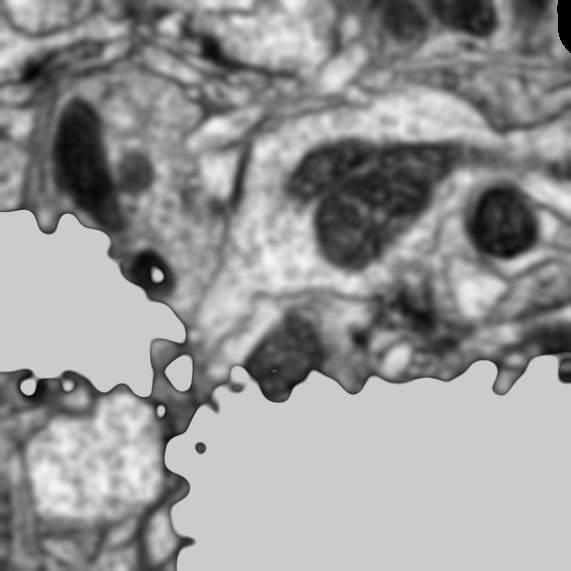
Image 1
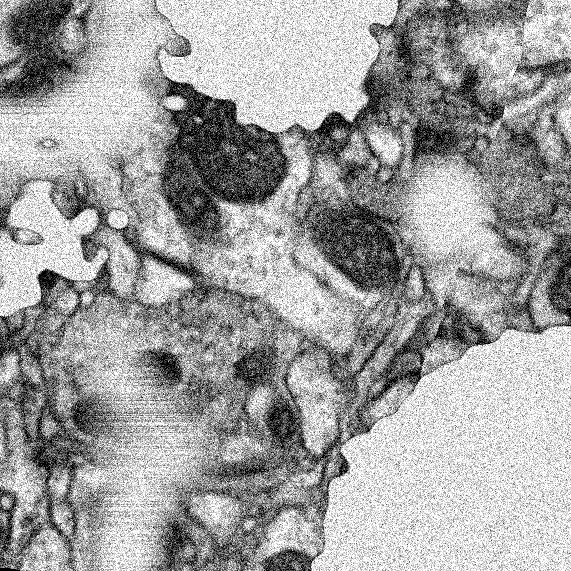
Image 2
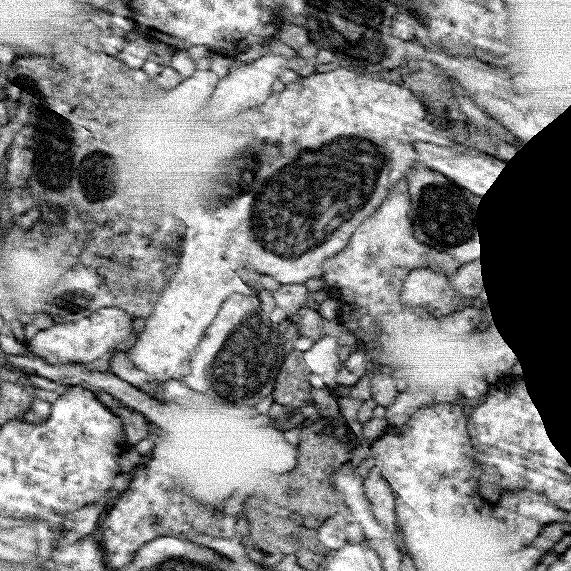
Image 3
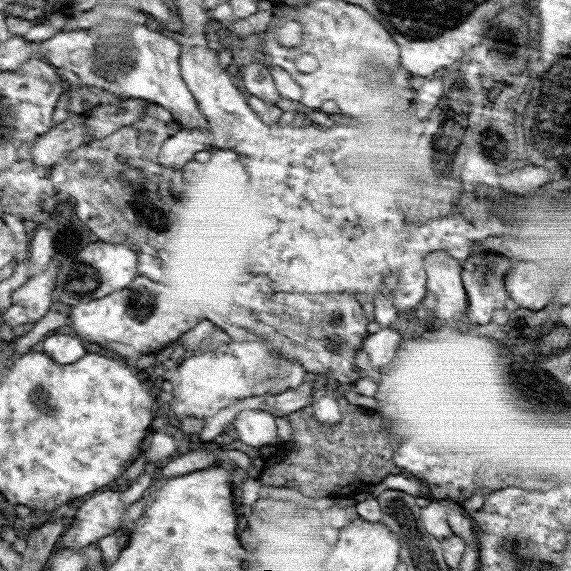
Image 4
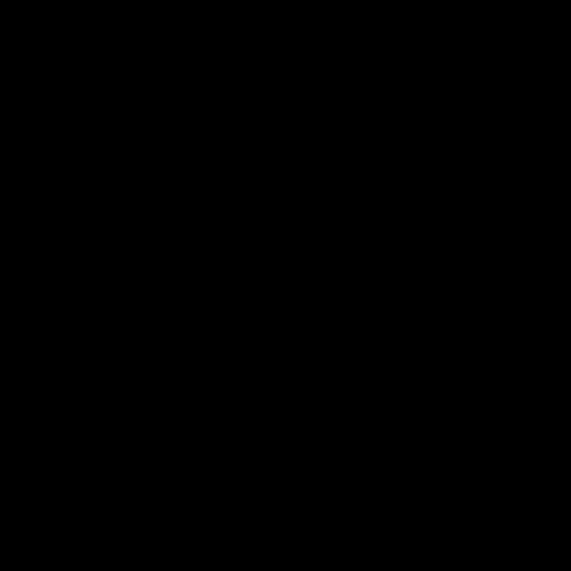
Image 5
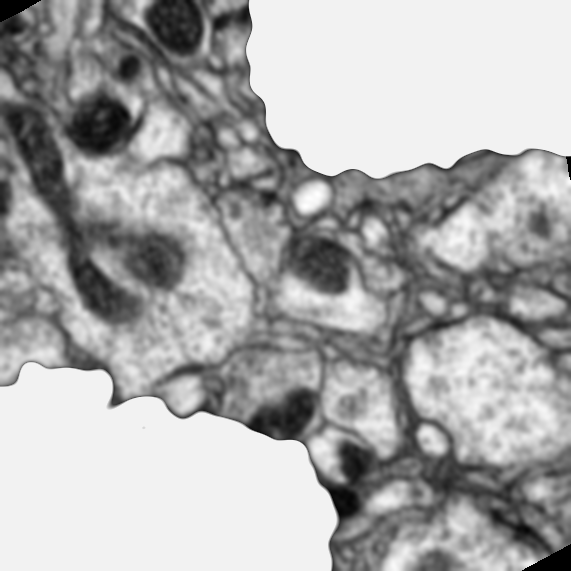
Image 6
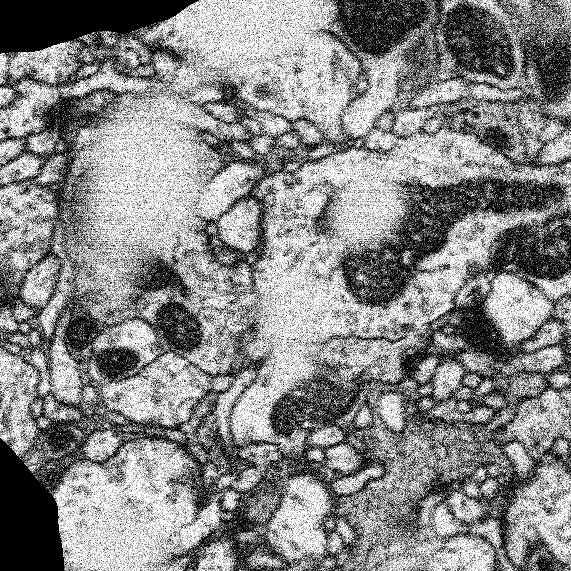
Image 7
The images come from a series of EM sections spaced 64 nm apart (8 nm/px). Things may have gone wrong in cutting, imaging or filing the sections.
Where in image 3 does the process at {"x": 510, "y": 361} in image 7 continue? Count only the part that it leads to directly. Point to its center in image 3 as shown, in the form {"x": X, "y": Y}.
{"x": 464, "y": 322}

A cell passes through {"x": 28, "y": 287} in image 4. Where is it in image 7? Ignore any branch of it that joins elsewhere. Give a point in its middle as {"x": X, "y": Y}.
{"x": 65, "y": 373}

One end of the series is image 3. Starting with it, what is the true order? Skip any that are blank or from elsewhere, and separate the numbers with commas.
3, 2, 1, 7, 6, 4

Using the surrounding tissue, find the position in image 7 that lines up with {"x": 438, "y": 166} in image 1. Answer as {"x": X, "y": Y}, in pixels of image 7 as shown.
{"x": 460, "y": 206}

